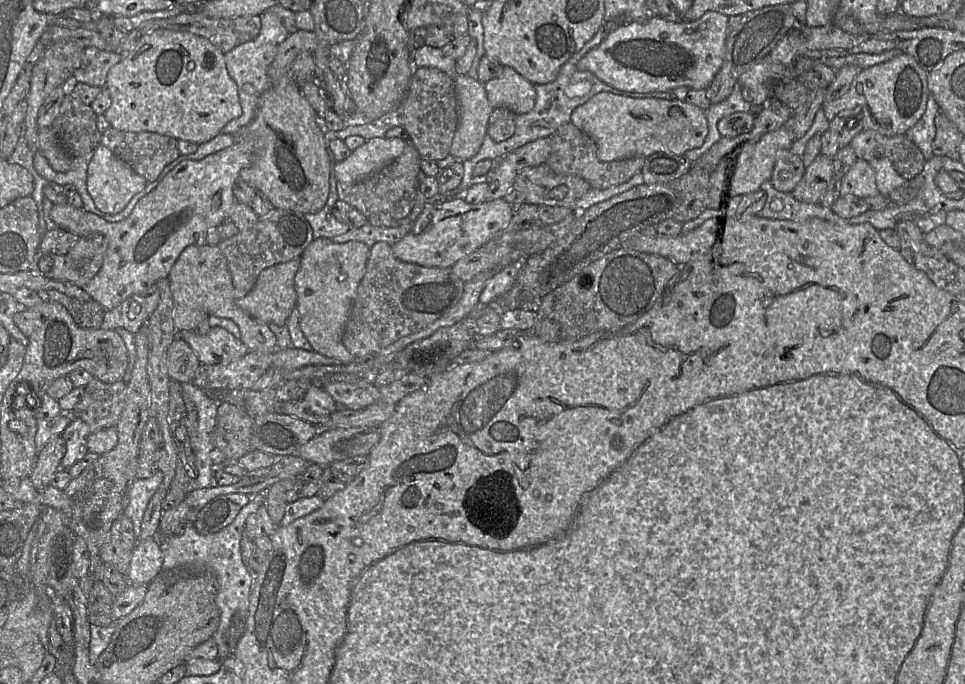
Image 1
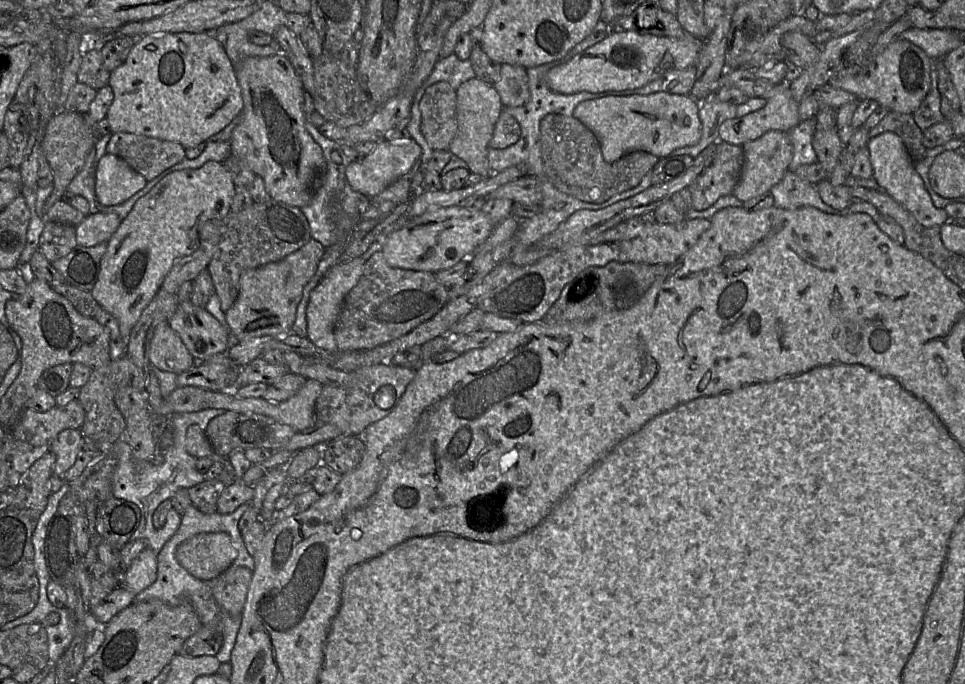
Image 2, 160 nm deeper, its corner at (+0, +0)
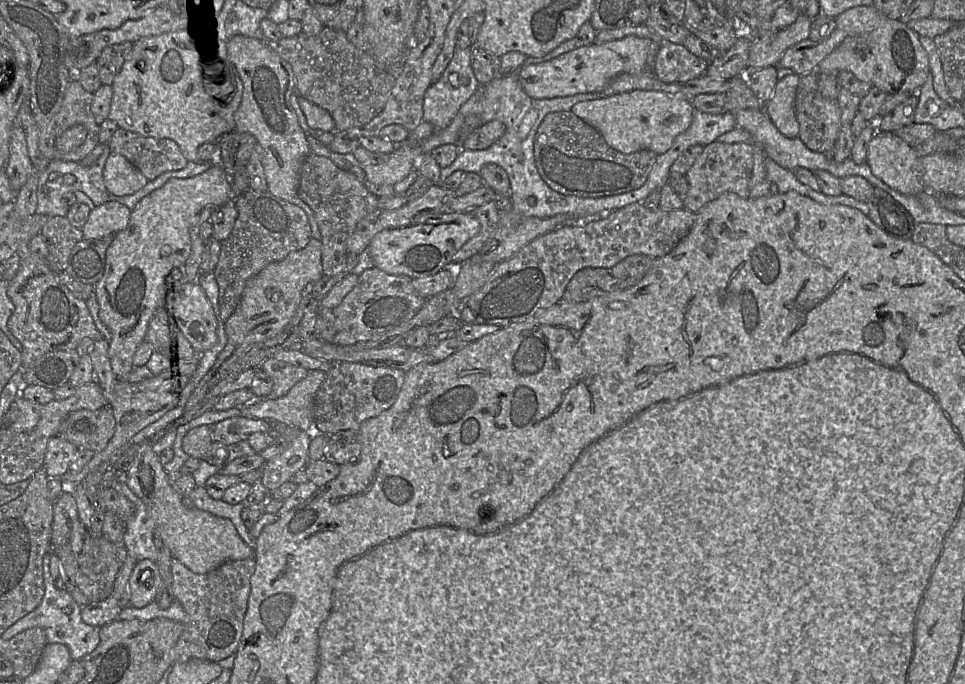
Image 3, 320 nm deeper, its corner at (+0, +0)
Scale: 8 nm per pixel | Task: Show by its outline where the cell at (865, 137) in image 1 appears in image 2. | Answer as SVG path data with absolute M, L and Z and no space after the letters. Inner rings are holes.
M889 111L868 131L868 136L873 138L883 132L893 132L898 135L914 163L923 159L926 152L923 146L923 131L915 123L913 114Z

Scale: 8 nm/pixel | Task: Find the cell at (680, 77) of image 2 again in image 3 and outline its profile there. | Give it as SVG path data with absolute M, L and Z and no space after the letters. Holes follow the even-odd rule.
M661 40L651 69L660 81L670 84L698 78L705 74L708 65L682 44Z

